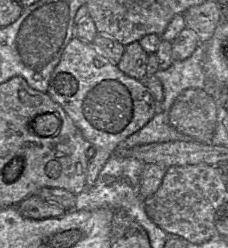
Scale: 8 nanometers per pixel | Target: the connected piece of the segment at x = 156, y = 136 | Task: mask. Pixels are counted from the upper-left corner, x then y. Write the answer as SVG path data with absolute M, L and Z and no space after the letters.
M162 111L156 114L145 127L131 135L126 140L126 145L140 146L158 142L189 140L189 137L178 132L171 125L168 111Z

